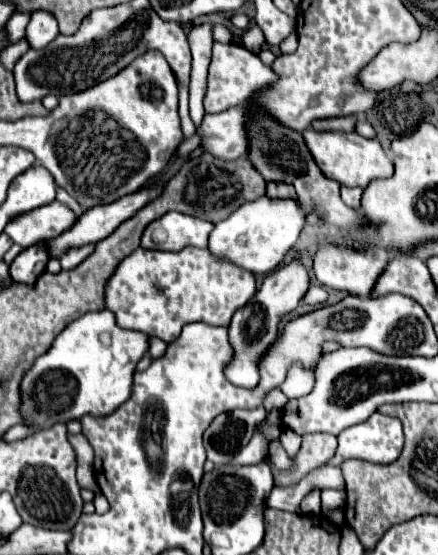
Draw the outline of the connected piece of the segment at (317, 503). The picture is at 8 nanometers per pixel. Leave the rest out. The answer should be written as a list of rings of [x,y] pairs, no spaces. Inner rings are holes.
[[[313,490],[311,494],[307,494],[301,502],[301,512],[309,512],[309,514],[319,514],[321,512],[321,498],[319,498],[319,490]]]

